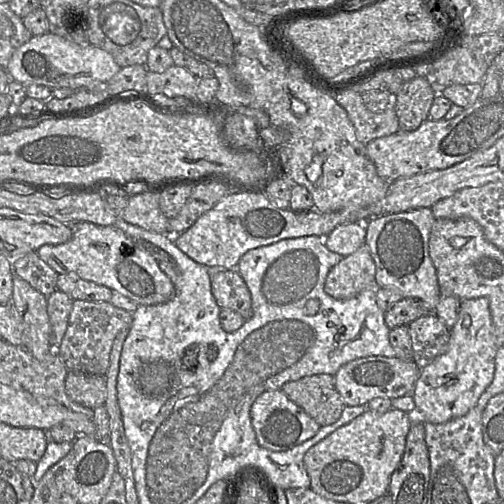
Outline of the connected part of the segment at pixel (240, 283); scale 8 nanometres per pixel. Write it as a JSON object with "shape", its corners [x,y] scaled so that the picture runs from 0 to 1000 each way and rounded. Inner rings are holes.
{"shape":[[[468,534],[419,536],[419,577],[438,613],[458,613],[486,635],[500,627],[496,577]]]}

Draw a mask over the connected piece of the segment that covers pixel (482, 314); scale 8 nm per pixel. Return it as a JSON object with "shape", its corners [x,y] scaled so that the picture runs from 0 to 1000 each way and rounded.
{"shape":[[[950,589],[913,595],[909,633],[893,653],[887,696],[835,732],[812,780],[825,804],[821,831],[835,831],[839,839],[877,841],[925,823],[946,804],[952,786],[978,754],[988,687],[970,593]]]}

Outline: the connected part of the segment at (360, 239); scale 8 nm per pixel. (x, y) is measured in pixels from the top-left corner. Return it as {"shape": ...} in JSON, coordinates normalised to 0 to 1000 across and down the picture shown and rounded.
{"shape":[[[692,442],[665,450],[643,470],[647,490],[677,508],[700,504],[724,484],[726,442]]]}

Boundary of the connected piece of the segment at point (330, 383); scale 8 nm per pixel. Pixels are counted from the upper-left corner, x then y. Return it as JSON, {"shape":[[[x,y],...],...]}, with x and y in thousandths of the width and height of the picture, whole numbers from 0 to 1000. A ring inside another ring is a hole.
{"shape":[[[627,742],[567,758],[558,774],[637,847],[665,839],[687,806],[657,742]]]}

